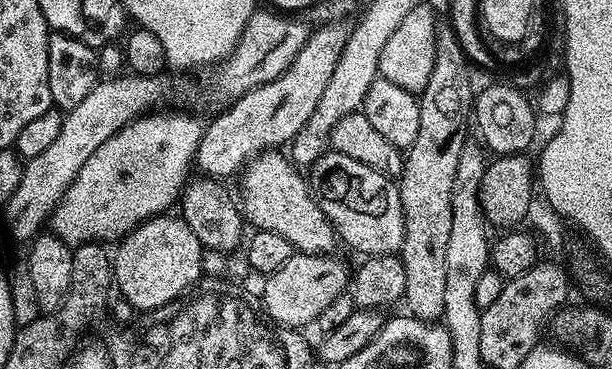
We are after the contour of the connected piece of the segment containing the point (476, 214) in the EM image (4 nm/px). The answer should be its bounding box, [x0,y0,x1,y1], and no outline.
[446,141,490,272]

